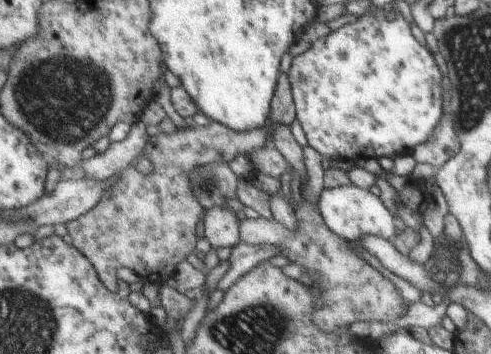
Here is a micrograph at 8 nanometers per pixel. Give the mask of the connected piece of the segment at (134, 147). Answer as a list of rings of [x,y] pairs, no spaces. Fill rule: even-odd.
[[[138,121],[131,124],[129,129],[123,140],[110,143],[103,153],[96,153],[80,163],[85,172],[84,177],[109,180],[133,163],[147,144],[146,125]]]

